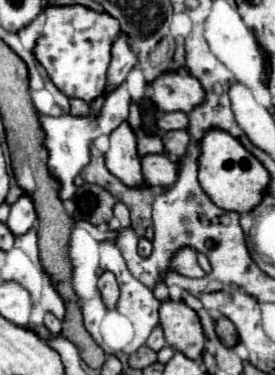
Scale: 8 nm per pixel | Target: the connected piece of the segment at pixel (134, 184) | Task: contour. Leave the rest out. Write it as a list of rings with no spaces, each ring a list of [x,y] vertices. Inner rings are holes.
[[[123,122],[111,134],[111,146],[105,154],[105,164],[113,176],[117,176],[129,188],[145,188],[145,178],[141,172],[141,156],[137,150],[137,140],[127,122]]]

